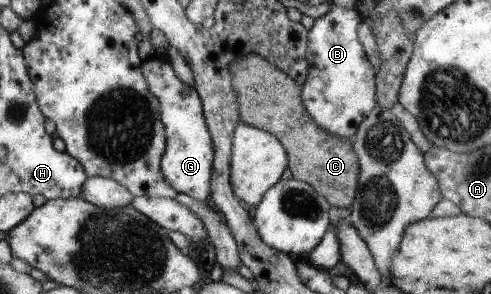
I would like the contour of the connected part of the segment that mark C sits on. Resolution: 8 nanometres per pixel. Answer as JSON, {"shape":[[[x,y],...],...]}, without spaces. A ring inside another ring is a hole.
{"shape":[[[250,54],[230,66],[235,74],[242,122],[274,134],[288,151],[288,168],[293,178],[308,182],[328,202],[339,208],[351,208],[359,190],[359,159],[351,139],[340,138],[324,130],[312,118],[302,96],[302,86],[271,61]]]}

